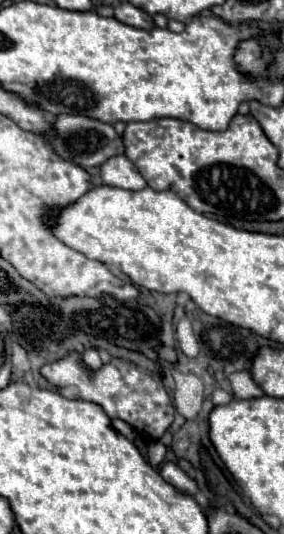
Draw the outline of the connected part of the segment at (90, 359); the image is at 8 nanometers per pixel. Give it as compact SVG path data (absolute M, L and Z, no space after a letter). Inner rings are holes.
M88 349L84 355L82 355L82 361L84 365L90 369L90 371L98 371L102 367L102 359L100 359L100 353L96 349Z

